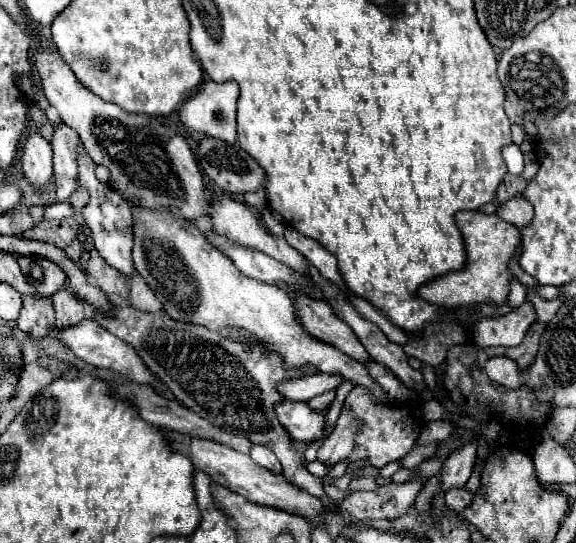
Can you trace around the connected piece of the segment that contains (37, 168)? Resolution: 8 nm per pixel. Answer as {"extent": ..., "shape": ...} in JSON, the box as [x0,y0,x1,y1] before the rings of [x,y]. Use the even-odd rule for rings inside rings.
{"extent":[21,131,53,189],"shape":[[[31,131],[23,145],[21,169],[23,169],[23,175],[39,189],[45,189],[53,177],[51,145],[43,139],[39,131]]]}

